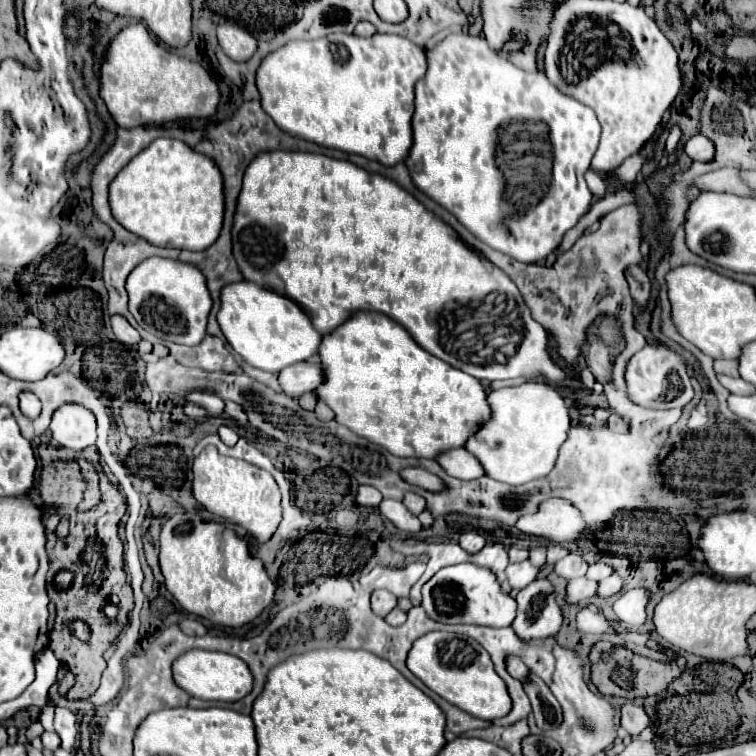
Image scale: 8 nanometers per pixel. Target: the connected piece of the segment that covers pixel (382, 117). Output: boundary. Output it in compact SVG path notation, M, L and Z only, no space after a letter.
M333 33L315 41L291 41L285 47L273 51L271 55L267 55L257 71L257 89L261 93L261 105L263 109L271 115L271 119L277 123L277 127L281 127L283 131L287 131L293 137L301 137L305 141L313 141L317 145L325 145L331 149L341 149L345 153L355 153L355 155L363 155L367 159L379 161L383 165L397 165L397 163L405 163L409 149L413 145L413 131L411 131L411 119L413 119L413 87L417 83L417 79L421 79L421 75L425 73L425 47L417 47L413 41L401 37L401 35L387 35L387 33L375 33L373 37L357 37L357 35L347 35L347 33Z

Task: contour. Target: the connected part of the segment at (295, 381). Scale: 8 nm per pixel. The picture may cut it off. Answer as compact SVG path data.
M297 363L285 367L279 373L279 383L289 397L301 397L303 393L313 393L323 383L323 371L317 363Z

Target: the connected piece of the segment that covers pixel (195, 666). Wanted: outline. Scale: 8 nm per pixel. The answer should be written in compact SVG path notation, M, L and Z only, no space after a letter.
M191 649L183 653L173 663L173 677L181 689L189 691L189 695L203 701L233 703L249 695L249 691L253 689L253 675L249 671L249 665L235 655L221 653L221 651L217 653L217 651L205 651L205 649Z

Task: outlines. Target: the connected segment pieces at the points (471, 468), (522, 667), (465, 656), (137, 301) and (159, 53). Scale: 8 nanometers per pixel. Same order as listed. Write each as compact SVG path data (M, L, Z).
M465 449L445 451L437 457L437 461L447 471L447 475L457 479L479 479L481 475L485 475L481 463L477 463L477 459Z
M513 657L511 661L507 659L507 665L509 665L509 673L511 673L515 679L519 679L519 681L522 682L528 680L529 669L527 669L527 665L525 665L519 657Z
M433 631L419 637L409 651L407 667L439 697L483 721L495 721L499 717L505 717L513 707L507 685L497 675L491 655L467 635Z
M149 257L127 277L127 293L129 311L145 331L157 335L159 339L181 345L197 345L205 339L213 299L205 287L205 275L201 275L201 271L191 263Z
M141 23L121 29L111 41L107 59L101 65L101 97L119 127L161 125L187 117L211 117L221 103L221 91L211 73L197 61L169 53Z

